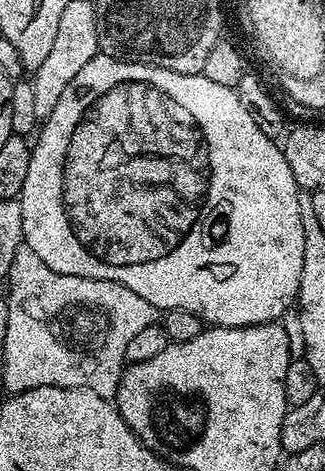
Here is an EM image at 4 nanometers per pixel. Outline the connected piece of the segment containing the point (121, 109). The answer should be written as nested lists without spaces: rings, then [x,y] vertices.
[[[98,55],[89,59],[89,63],[73,76],[73,81],[61,92],[53,111],[42,122],[37,136],[31,145],[31,158],[29,159],[29,171],[25,175],[25,187],[21,187],[17,198],[21,207],[21,227],[23,228],[23,239],[45,267],[53,267],[61,275],[81,275],[85,279],[101,279],[121,283],[121,287],[129,287],[129,291],[141,295],[141,299],[153,303],[157,311],[168,309],[180,309],[181,311],[193,311],[201,320],[211,327],[241,327],[242,325],[266,325],[275,323],[282,318],[296,304],[299,296],[299,284],[301,283],[301,263],[305,263],[305,227],[299,210],[299,184],[293,179],[293,171],[289,171],[289,163],[285,163],[285,155],[282,148],[277,144],[276,138],[265,135],[257,123],[253,123],[253,115],[245,111],[238,92],[229,87],[221,87],[221,83],[213,83],[213,79],[204,77],[197,73],[178,73],[162,69],[156,65],[143,65],[140,61],[121,61],[118,57]]]

